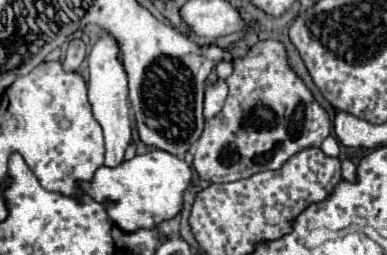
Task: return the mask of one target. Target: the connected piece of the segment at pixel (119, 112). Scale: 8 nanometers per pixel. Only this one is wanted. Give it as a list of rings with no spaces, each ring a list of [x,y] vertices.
[[[110,35],[100,37],[90,55],[90,79],[88,79],[88,103],[92,107],[94,119],[100,123],[102,131],[104,131],[104,143],[106,143],[106,161],[104,165],[114,167],[120,165],[124,161],[124,151],[132,139],[132,131],[130,131],[130,105],[128,105],[128,79],[126,79],[126,71],[122,67],[120,61],[120,49],[116,45],[116,41]]]

